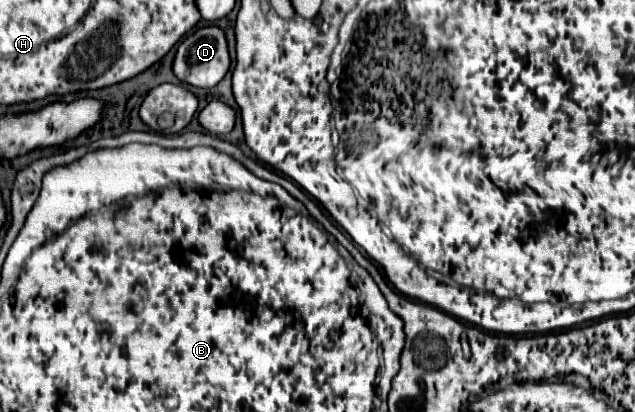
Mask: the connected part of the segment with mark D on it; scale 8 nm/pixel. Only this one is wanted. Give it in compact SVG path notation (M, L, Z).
M202 27L198 31L194 31L192 35L188 35L176 49L176 57L172 63L172 71L174 75L182 81L188 83L192 87L198 89L210 89L214 85L220 83L220 79L226 75L230 67L230 55L228 55L228 45L226 45L226 37L224 31L218 27Z

